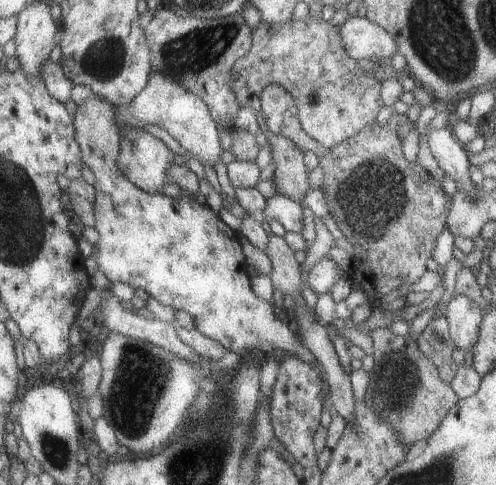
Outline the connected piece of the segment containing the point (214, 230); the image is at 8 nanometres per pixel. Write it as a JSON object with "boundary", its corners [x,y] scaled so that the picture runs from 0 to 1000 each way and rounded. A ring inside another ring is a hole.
{"boundary":[[[202,196],[157,214],[149,237],[149,262],[165,330],[190,353],[190,384],[194,396],[190,470],[200,478],[200,499],[194,499],[192,520],[173,534],[173,557],[188,569],[204,557],[210,569],[226,581],[254,581],[268,596],[286,594],[298,610],[351,639],[371,639],[393,656],[395,676],[429,701],[438,701],[456,722],[466,722],[484,734],[494,734],[514,718],[536,730],[546,730],[552,718],[573,720],[619,751],[643,755],[637,734],[619,718],[615,705],[595,689],[587,668],[554,656],[548,619],[522,614],[506,598],[504,544],[490,515],[482,476],[462,470],[429,437],[415,419],[401,421],[389,404],[401,392],[401,363],[373,338],[361,334],[345,346],[345,373],[375,392],[379,400],[363,408],[345,408],[325,396],[292,396],[268,379],[238,340],[238,322],[246,303],[246,266],[240,264],[238,227]]]}

